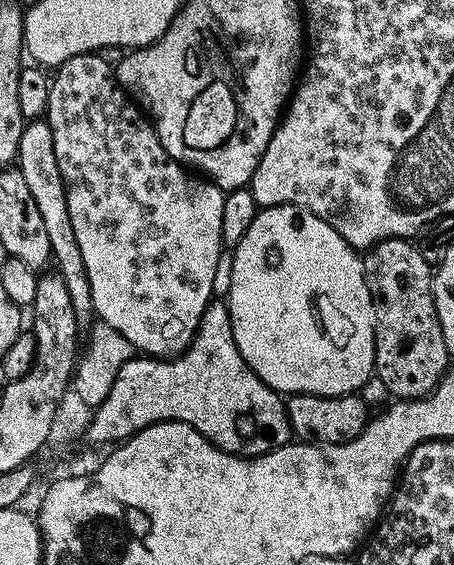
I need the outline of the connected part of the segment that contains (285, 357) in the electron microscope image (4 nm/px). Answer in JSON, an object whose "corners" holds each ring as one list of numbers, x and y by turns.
{"corners":[[265,207,259,212,241,243,234,248,234,285,226,302,234,325,234,341,238,345,238,353,242,353,252,372,270,389,279,391,281,396,310,395,317,399,355,396,376,374,376,314,370,285,366,285,361,252,354,250,333,227,326,225,326,221,304,207]]}

